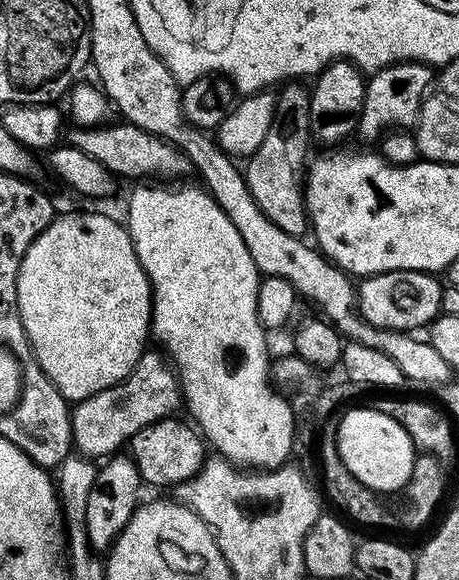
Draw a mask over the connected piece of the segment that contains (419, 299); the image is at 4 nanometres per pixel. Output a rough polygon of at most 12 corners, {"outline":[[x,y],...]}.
{"outline":[[367,275],[356,310],[379,331],[429,328],[442,310],[439,276]]}

